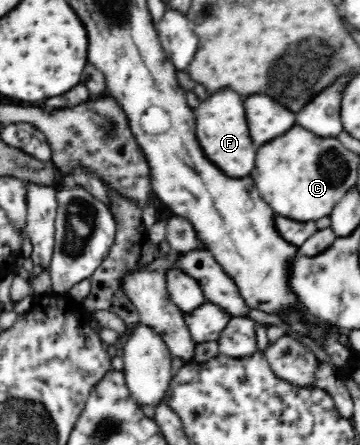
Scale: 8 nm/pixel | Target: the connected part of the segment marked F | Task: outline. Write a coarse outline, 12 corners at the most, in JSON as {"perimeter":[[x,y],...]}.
{"perimeter":[[242,96],[202,100],[196,136],[230,178],[248,176],[256,148]]}

